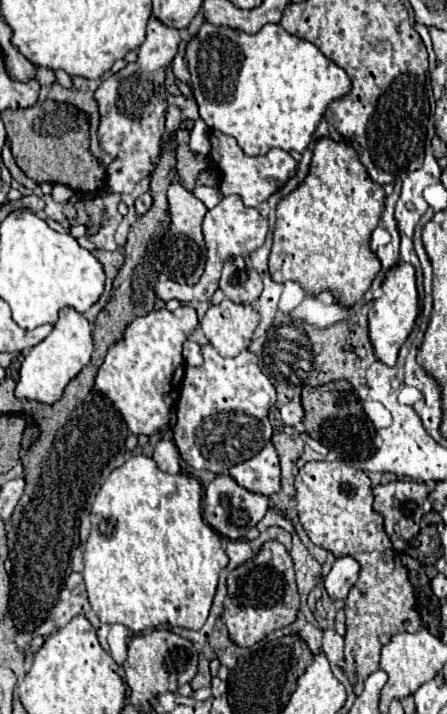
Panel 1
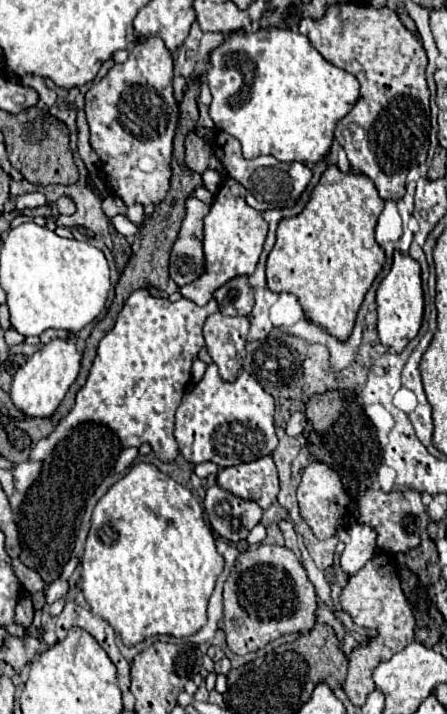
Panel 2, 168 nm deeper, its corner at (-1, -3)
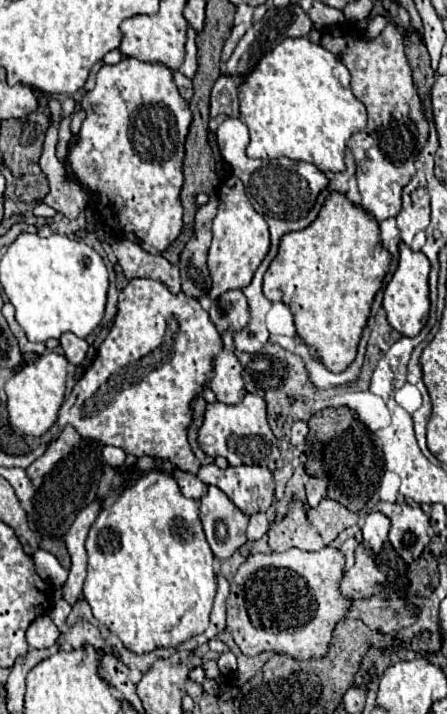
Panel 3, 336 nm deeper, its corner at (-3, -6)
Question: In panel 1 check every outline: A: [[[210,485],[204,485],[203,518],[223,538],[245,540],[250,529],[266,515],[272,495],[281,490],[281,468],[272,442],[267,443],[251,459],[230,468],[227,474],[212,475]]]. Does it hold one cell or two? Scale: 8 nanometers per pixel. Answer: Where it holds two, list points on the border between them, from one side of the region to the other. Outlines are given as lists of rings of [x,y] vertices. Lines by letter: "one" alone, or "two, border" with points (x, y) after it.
A: two, border (228, 472), (241, 486), (252, 492), (264, 494), (268, 498)

